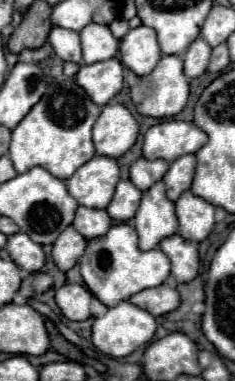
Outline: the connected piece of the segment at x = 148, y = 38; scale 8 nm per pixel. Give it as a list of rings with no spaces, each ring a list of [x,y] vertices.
[[[145,25],[131,29],[121,39],[119,55],[121,55],[121,63],[129,67],[135,75],[147,75],[157,65],[157,59],[161,59],[155,31]]]

